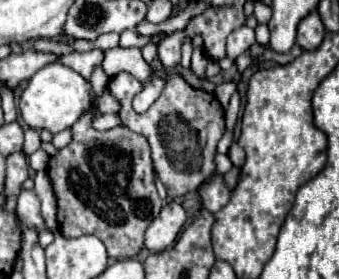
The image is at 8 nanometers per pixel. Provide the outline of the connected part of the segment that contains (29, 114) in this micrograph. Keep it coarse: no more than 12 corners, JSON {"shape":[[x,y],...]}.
{"shape":[[47,64],[19,98],[29,128],[57,134],[97,102],[75,70]]}

